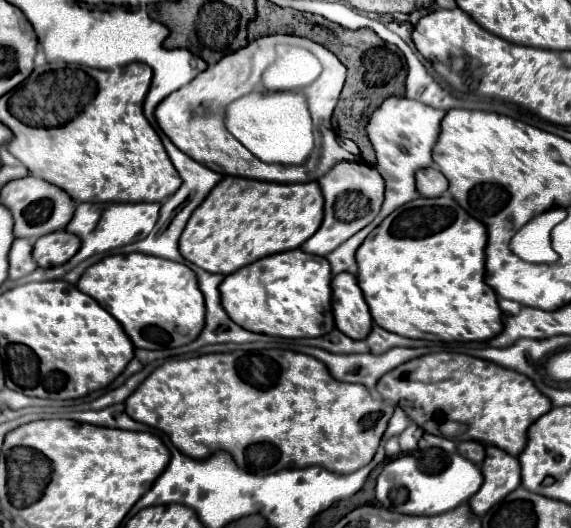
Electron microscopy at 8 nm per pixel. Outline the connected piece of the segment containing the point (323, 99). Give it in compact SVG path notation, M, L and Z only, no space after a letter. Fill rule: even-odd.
M268 35L268 37L260 37L252 43L248 43L246 47L238 49L236 53L230 53L228 57L220 59L216 65L212 65L206 71L202 71L200 75L196 75L188 85L180 87L172 95L168 95L156 107L156 121L158 121L160 129L170 137L170 141L178 149L184 149L184 153L188 153L188 157L192 157L198 163L204 163L212 171L218 171L218 173L224 173L224 175L234 175L234 177L258 179L258 181L274 181L274 183L318 181L324 173L328 173L328 169L332 169L332 165L336 165L340 161L346 161L346 159L356 159L354 155L350 155L348 151L344 151L340 147L340 143L336 139L336 133L330 125L332 111L334 111L334 107L338 103L338 97L340 97L340 91L344 87L344 79L346 79L346 67L326 47L314 43L312 39L304 39L304 37L296 37L296 35ZM286 41L292 41L292 45L304 47L310 53L314 53L320 59L322 67L324 67L324 79L316 79L312 85L308 85L308 91L304 91L308 111L310 111L310 117L312 117L312 125L314 125L314 131L316 131L316 145L314 145L312 153L308 155L308 161L304 161L304 165L268 165L268 163L260 161L258 157L254 157L226 129L226 125L220 123L222 121L220 109L224 109L232 101L244 97L246 93L254 93L254 91L266 93L266 89L262 85L262 73L274 61L276 43L286 43ZM204 103L210 103L214 107L214 111L208 117L194 117L192 115L194 107L204 105Z

